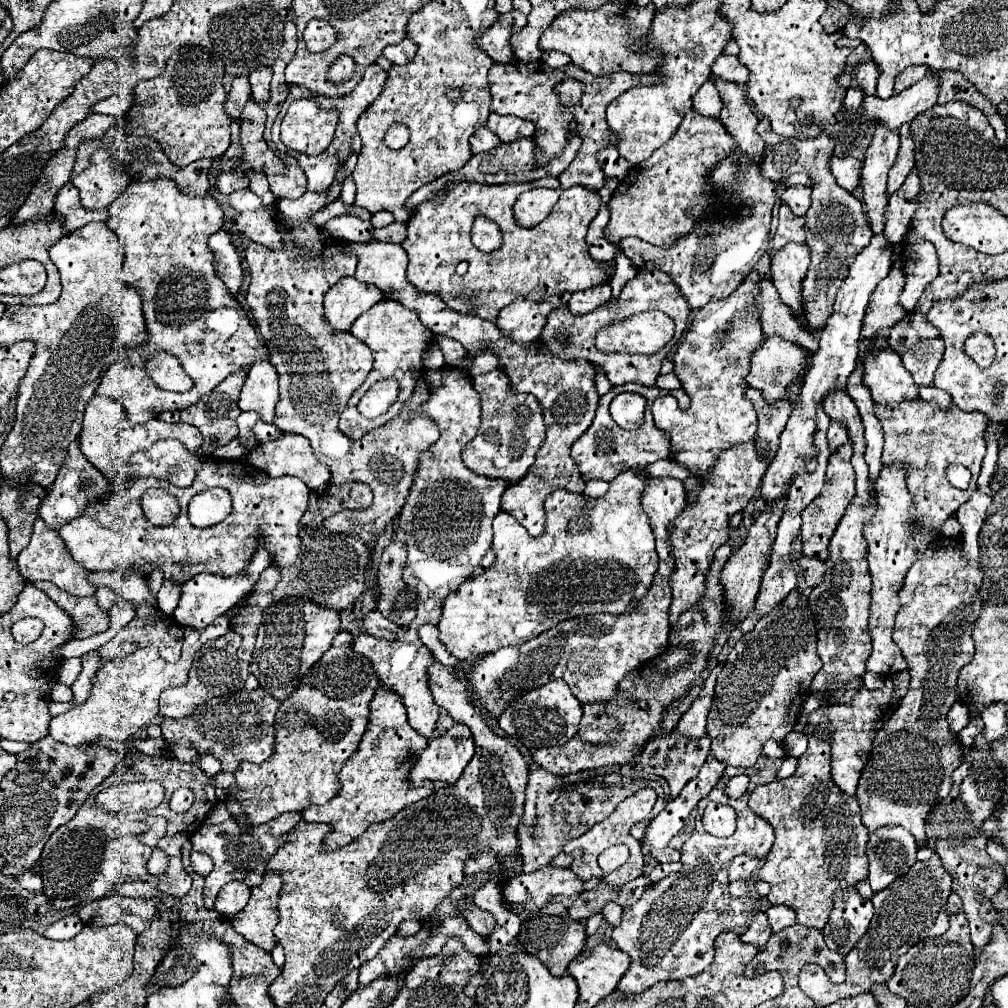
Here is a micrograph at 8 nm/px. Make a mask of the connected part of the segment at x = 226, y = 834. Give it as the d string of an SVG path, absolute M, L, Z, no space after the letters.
M284 813L258 827L240 827L234 819L228 819L220 825L202 825L190 837L190 841L192 841L194 851L206 853L214 861L214 869L206 875L206 881L204 881L204 905L214 907L216 895L226 883L230 883L234 879L244 879L252 871L262 875L266 871L266 865L272 859L272 855L280 849L280 845L284 845L284 841L288 839L288 833L296 827L296 823L300 819L302 819L300 813Z

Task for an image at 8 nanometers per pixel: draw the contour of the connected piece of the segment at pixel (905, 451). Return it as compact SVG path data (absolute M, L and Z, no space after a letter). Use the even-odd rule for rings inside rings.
M920 397L912 401L902 401L898 407L876 403L874 413L884 431L882 463L898 463L906 471L908 491L914 501L912 521L928 529L930 533L940 535L942 525L976 491L980 463L986 455L984 431L988 427L988 417L984 417L984 413L980 411L962 411L956 405L952 405L950 409L940 409L938 405L932 405ZM952 463L960 463L972 471L972 481L966 491L960 491L948 483L946 467Z

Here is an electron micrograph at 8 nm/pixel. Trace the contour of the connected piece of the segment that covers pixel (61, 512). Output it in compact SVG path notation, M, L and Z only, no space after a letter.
M74 441L70 447L68 447L68 457L54 481L54 485L50 487L48 495L44 497L44 503L40 505L38 509L38 515L42 517L42 521L50 527L50 529L60 529L62 525L66 525L69 521L76 518L81 514L86 505L90 505L90 501L94 499L100 499L104 493L110 493L112 489L112 481L94 469L92 463L86 461L86 457L80 453L80 447L78 447L78 441Z

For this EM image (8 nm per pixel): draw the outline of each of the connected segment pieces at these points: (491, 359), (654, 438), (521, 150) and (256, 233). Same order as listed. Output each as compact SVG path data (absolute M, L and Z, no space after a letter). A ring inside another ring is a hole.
M484 351L472 361L472 377L480 375L480 373L486 373L486 371L492 371L496 367L500 367L498 357L494 357L490 351Z
M628 383L622 387L612 387L606 395L600 397L598 401L598 411L596 411L596 419L594 423L586 429L584 437L580 437L574 445L572 445L572 459L576 461L580 473L584 479L602 479L602 481L612 481L618 473L622 473L624 469L630 467L638 467L638 465L648 465L654 463L658 459L668 459L670 457L670 441L668 441L668 433L664 433L662 429L656 429L654 421L652 421L652 413L650 413L650 405L656 397L666 395L662 389L658 387L642 387L636 383ZM622 391L632 391L632 393L640 393L646 399L646 413L644 413L644 423L636 429L636 431L626 431L622 427L618 427L610 413L608 413L608 405L610 401L622 393Z
M570 125L572 129L572 135L568 139L568 145L564 147L562 155L558 157L552 157L552 161L548 161L548 165L538 165L536 163L536 155L538 155L538 149L536 149L536 141L532 137L522 137L520 141L512 141L512 143L500 143L498 147L490 149L488 153L478 153L474 155L462 169L458 171L452 171L452 173L446 173L444 177L432 181L432 183L426 183L424 187L420 187L416 193L410 195L410 201L408 201L408 207L414 211L416 205L420 205L422 201L428 201L434 193L442 191L446 187L446 183L450 181L478 181L478 183L522 183L522 181L536 181L536 179L542 179L546 175L550 177L558 177L572 161L572 157L576 157L578 149L580 149L580 137L576 137L576 125Z
M266 209L242 211L236 217L236 227L248 239L252 239L256 243L262 243L262 245L266 245L270 249L278 249L282 245L276 223L272 221L272 217L270 217L270 213Z

